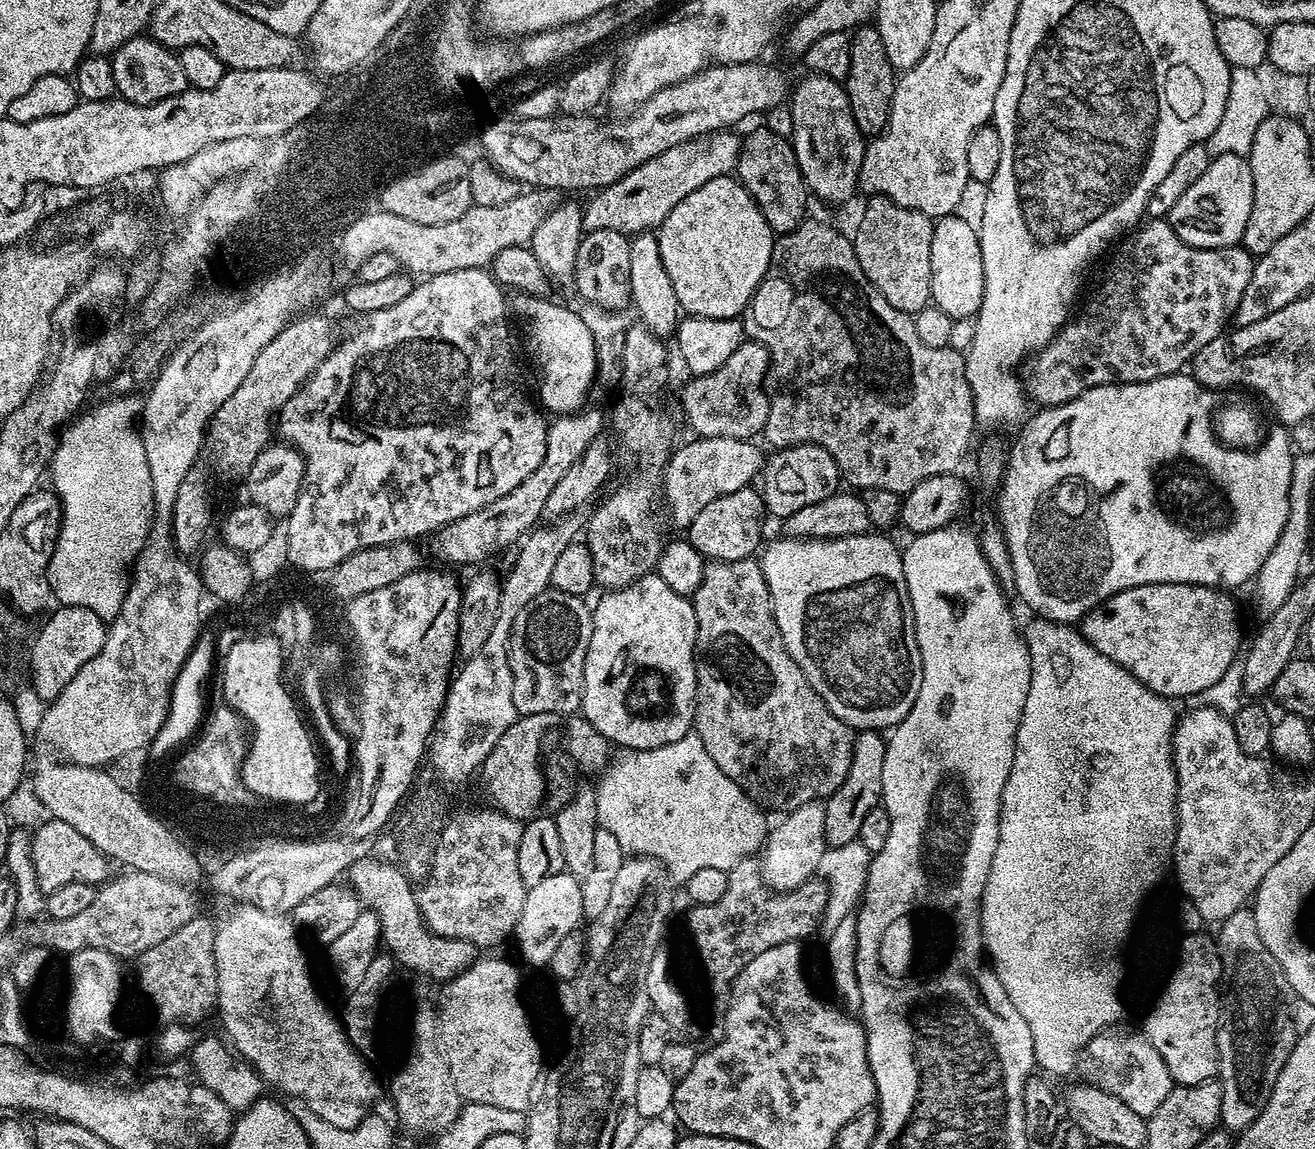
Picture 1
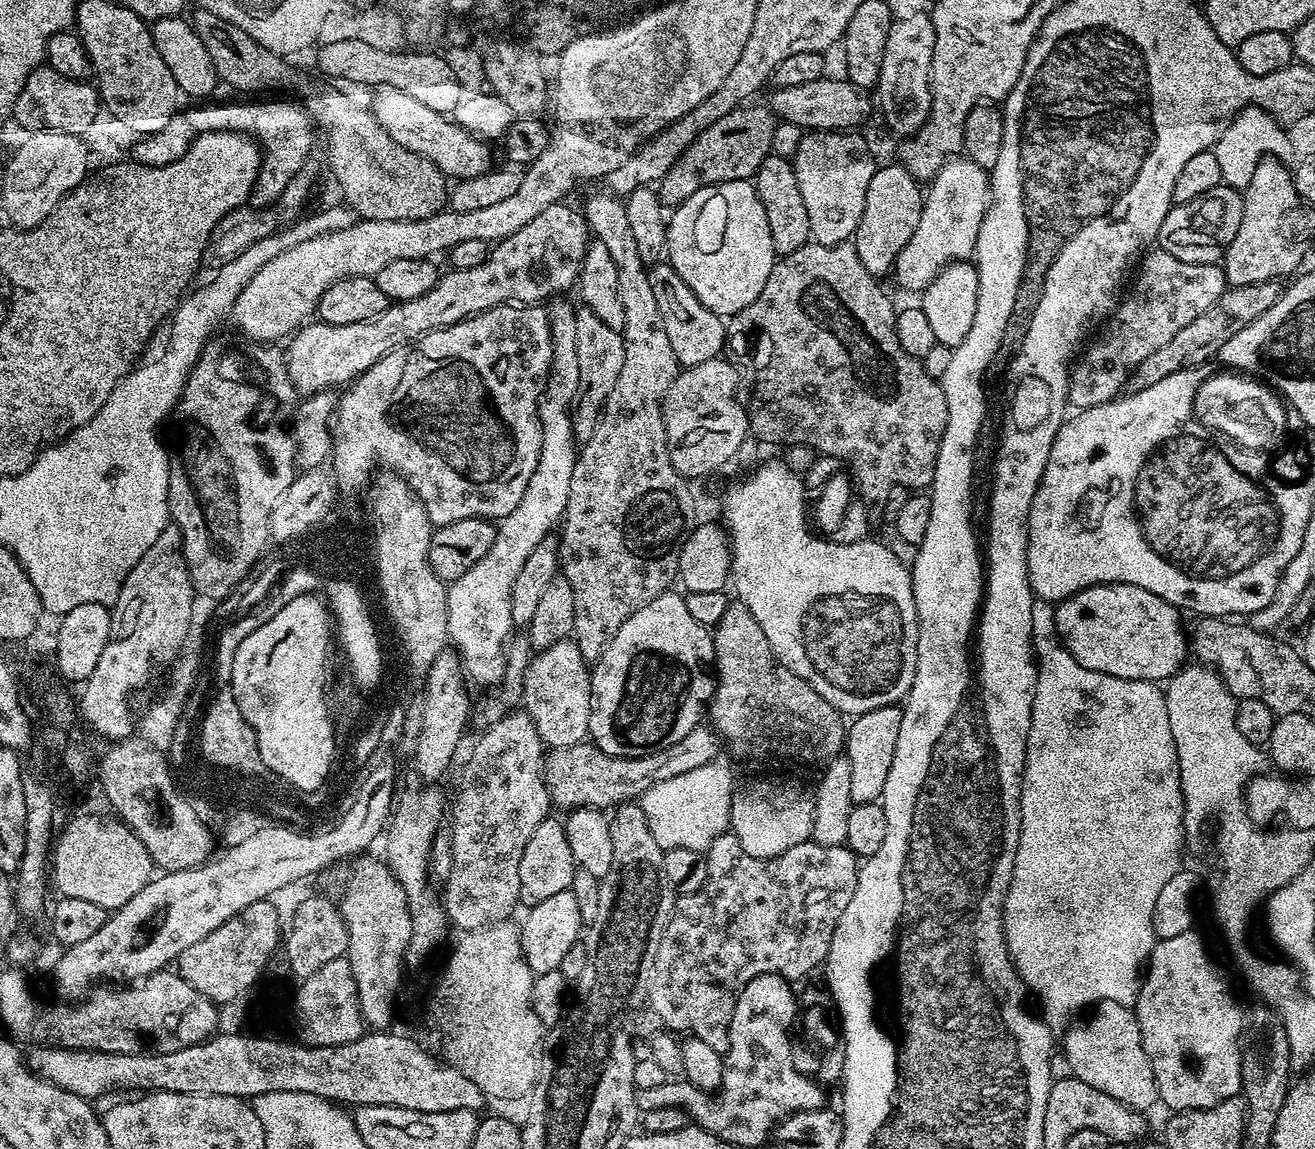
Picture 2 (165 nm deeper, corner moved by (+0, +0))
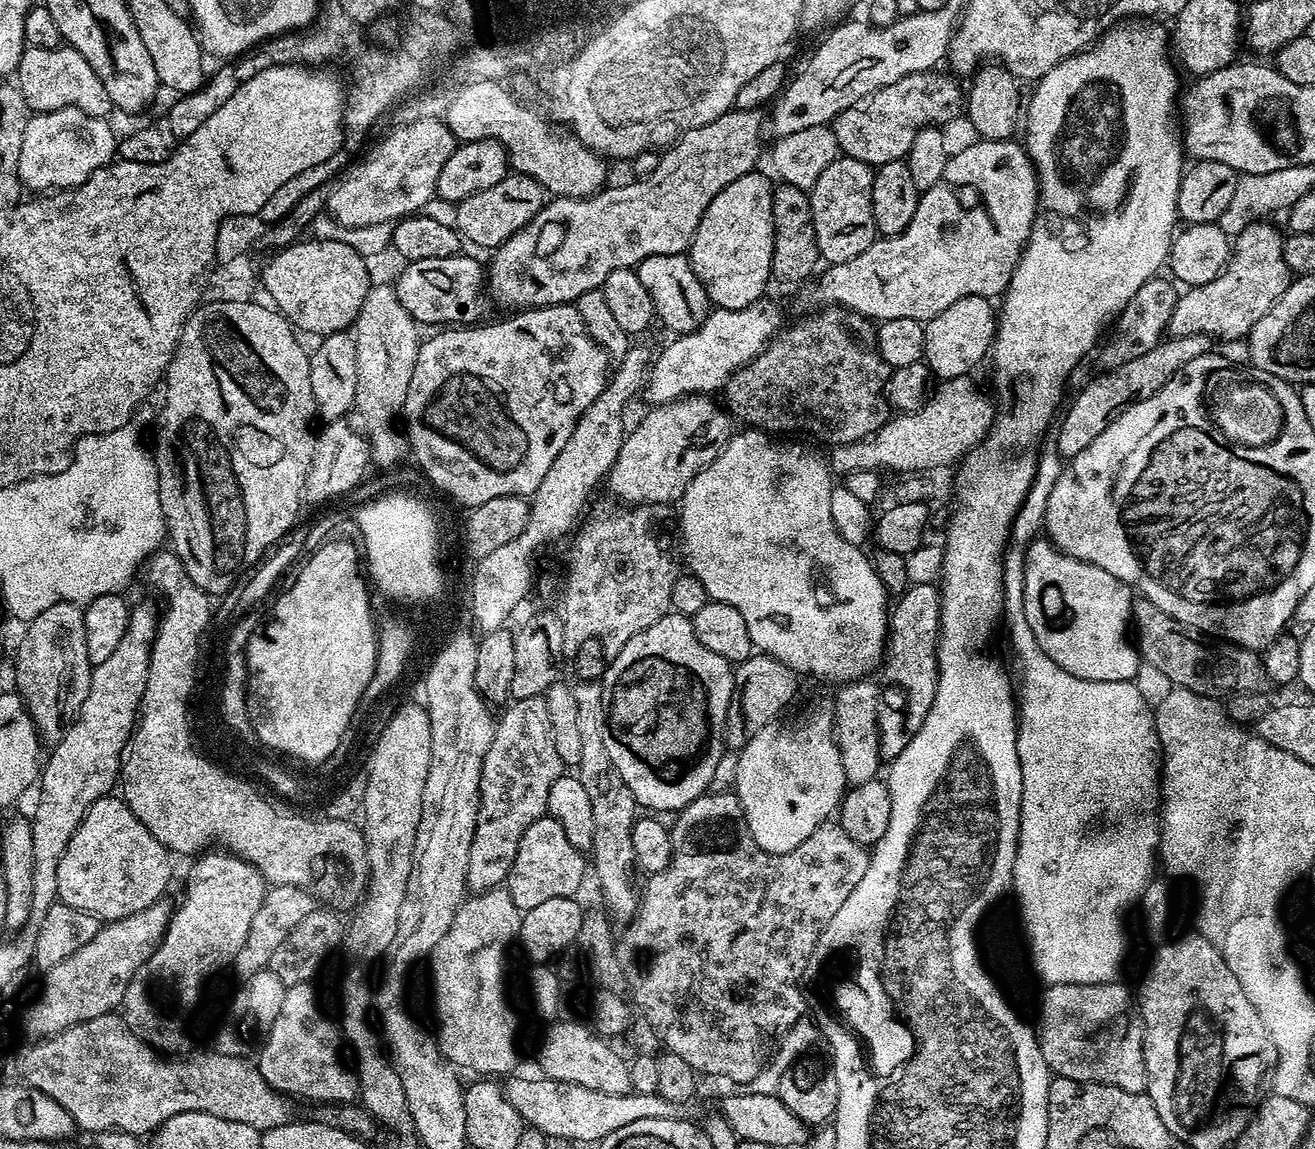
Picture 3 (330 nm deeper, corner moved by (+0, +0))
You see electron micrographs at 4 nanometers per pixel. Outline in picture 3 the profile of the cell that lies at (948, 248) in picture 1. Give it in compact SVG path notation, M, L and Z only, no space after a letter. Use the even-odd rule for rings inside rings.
M967 296L958 298L954 306L946 306L942 314L938 314L930 321L924 324L924 363L927 364L933 377L941 381L958 378L959 376L969 375L973 370L972 367L980 359L989 355L992 342L996 339L996 322L998 319L997 311L994 304L987 296Z

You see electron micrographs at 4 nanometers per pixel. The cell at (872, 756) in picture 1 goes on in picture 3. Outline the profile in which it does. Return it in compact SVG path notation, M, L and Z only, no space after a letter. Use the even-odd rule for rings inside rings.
M911 584L895 601L890 612L890 631L886 645L886 655L882 661L882 671L878 679L878 734L880 735L880 755L890 762L906 750L908 739L913 732L922 730L922 722L926 722L926 714L930 714L930 706L936 693L936 674L940 671L936 647L940 641L940 589L933 584Z

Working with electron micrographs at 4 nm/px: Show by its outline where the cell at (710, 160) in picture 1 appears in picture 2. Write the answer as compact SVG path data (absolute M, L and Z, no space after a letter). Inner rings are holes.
M754 103L733 109L694 138L688 149L670 166L669 172L660 179L658 195L661 204L675 206L711 184L752 180L755 177L758 166L762 166L767 156L773 155L772 143L778 117L767 103Z

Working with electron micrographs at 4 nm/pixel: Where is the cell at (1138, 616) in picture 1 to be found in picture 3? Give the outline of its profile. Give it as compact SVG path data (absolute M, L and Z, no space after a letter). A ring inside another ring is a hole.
M1047 538L1031 543L1025 564L1026 622L1038 638L1038 646L1074 678L1094 682L1137 679L1142 661L1130 639L1133 603L1133 589L1114 574L1060 552Z

